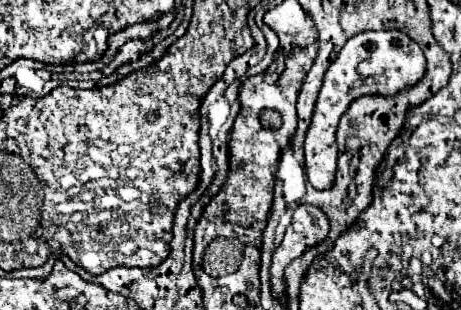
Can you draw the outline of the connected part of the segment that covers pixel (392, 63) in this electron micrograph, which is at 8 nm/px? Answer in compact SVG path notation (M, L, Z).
M380 30L380 32L362 32L350 38L336 60L330 64L324 84L320 88L312 122L304 138L304 168L308 181L317 190L324 190L334 184L336 172L336 124L348 104L366 94L386 94L392 96L408 86L414 86L426 70L426 58L420 46L400 30Z

